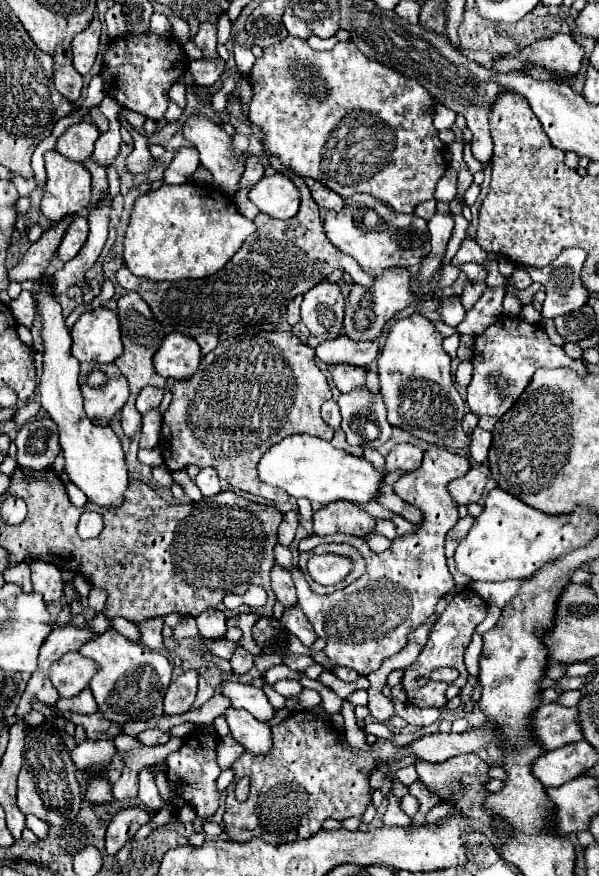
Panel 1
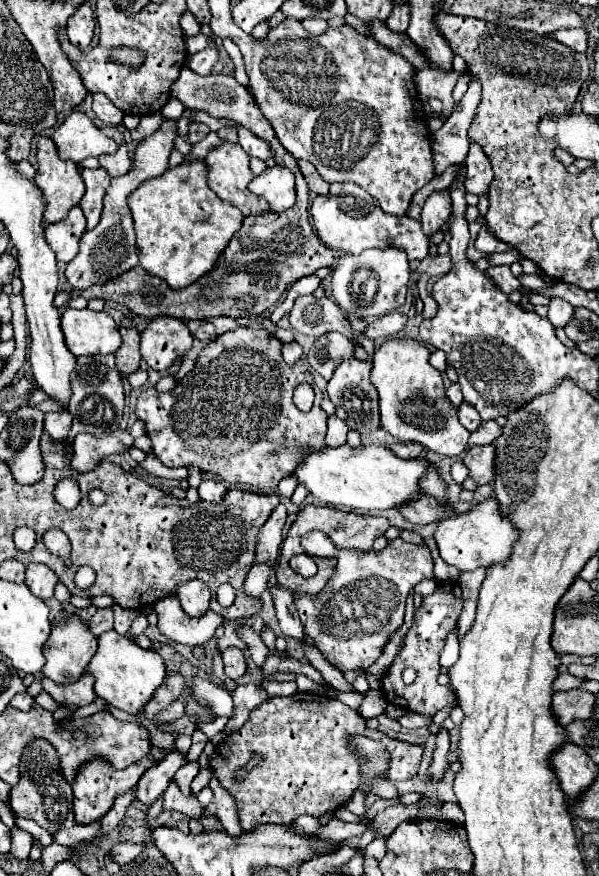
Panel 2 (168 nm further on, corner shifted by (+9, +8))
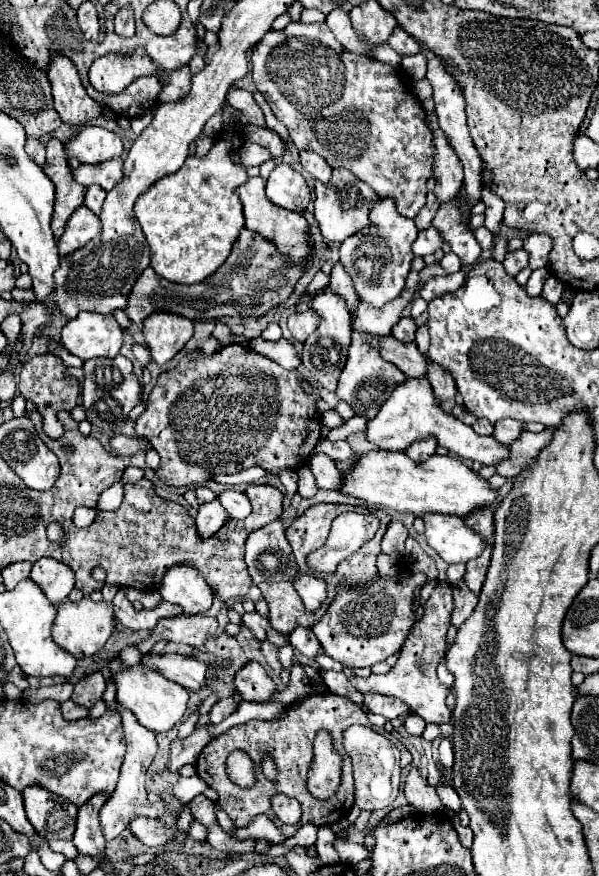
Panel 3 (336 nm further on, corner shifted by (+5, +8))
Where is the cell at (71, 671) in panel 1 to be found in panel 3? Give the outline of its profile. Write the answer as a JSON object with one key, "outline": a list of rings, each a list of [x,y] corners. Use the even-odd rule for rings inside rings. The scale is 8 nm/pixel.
{"outline":[[[84,597],[78,603],[64,601],[64,603],[60,603],[58,615],[56,615],[54,625],[52,625],[52,639],[62,649],[66,649],[68,653],[72,653],[76,659],[82,661],[82,659],[94,657],[104,647],[104,643],[110,639],[110,635],[114,631],[114,625],[116,625],[114,605],[108,601],[94,603],[90,597]]]}

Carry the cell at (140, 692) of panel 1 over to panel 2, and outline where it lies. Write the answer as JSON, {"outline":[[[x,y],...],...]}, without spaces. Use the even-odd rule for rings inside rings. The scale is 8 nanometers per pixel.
{"outline":[[[106,631],[98,637],[98,651],[94,663],[88,665],[88,671],[96,679],[96,697],[126,713],[140,713],[140,709],[152,699],[152,693],[164,683],[166,677],[166,667],[158,651],[142,649],[132,639],[118,635],[116,631]]]}

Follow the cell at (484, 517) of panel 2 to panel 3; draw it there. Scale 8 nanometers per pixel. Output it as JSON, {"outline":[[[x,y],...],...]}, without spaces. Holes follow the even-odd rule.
{"outline":[[[424,513],[420,519],[426,525],[428,545],[446,561],[446,563],[468,563],[478,557],[486,543],[472,531],[460,517],[450,517],[444,513]]]}

